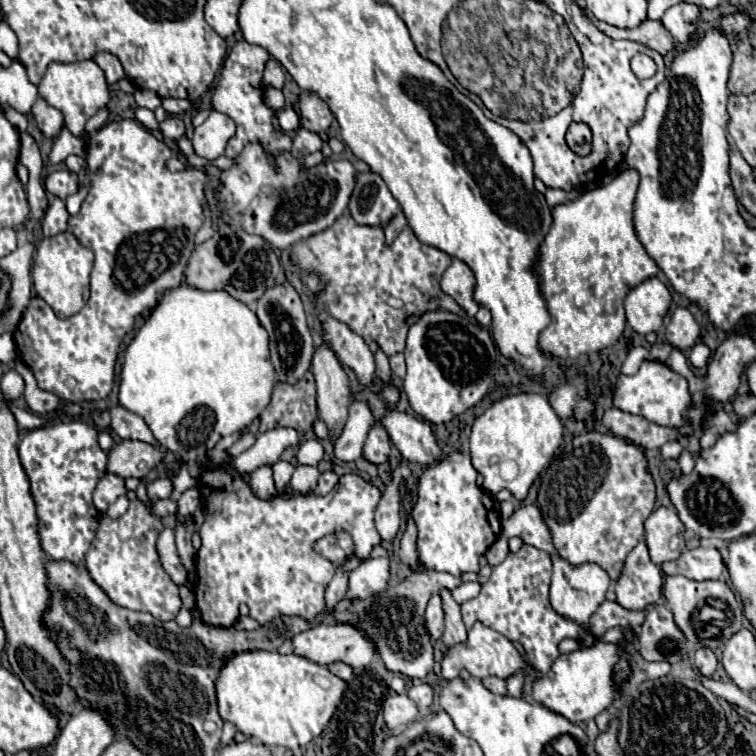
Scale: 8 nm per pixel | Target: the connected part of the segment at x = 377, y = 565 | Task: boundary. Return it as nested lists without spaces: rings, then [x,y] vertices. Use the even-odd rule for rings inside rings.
[[[370,558],[350,572],[350,588],[346,598],[366,598],[382,592],[390,580],[390,558]]]

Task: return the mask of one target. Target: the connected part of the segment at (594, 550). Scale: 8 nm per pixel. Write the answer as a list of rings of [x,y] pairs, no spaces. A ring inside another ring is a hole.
[[[586,432],[572,440],[570,450],[562,450],[546,468],[538,488],[538,506],[552,534],[552,544],[560,558],[572,566],[594,562],[604,568],[612,582],[624,570],[624,560],[632,548],[644,540],[644,520],[652,514],[656,502],[654,480],[646,472],[646,460],[638,446],[598,432]]]

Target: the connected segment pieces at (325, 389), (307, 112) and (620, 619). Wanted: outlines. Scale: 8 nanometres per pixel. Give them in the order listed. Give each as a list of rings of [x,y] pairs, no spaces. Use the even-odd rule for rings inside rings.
[[[328,342],[314,350],[312,372],[318,386],[318,418],[326,422],[330,438],[336,440],[346,424],[352,392],[348,374]]]
[[[300,96],[300,124],[310,132],[326,132],[334,120],[328,104],[320,96]]]
[[[604,602],[600,606],[600,610],[592,616],[590,624],[592,624],[592,632],[596,638],[602,638],[606,630],[614,628],[614,626],[632,626],[636,632],[644,622],[644,612],[640,610],[628,610],[624,606],[620,606],[618,602]]]

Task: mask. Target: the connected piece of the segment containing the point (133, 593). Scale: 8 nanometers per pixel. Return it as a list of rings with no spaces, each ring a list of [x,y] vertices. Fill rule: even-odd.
[[[140,500],[130,502],[128,512],[120,518],[112,520],[108,514],[104,514],[98,522],[96,538],[86,554],[86,570],[114,604],[138,612],[150,612],[158,620],[172,620],[182,602],[178,596],[178,586],[164,572],[160,554],[156,550],[162,530],[162,520],[154,516]]]

